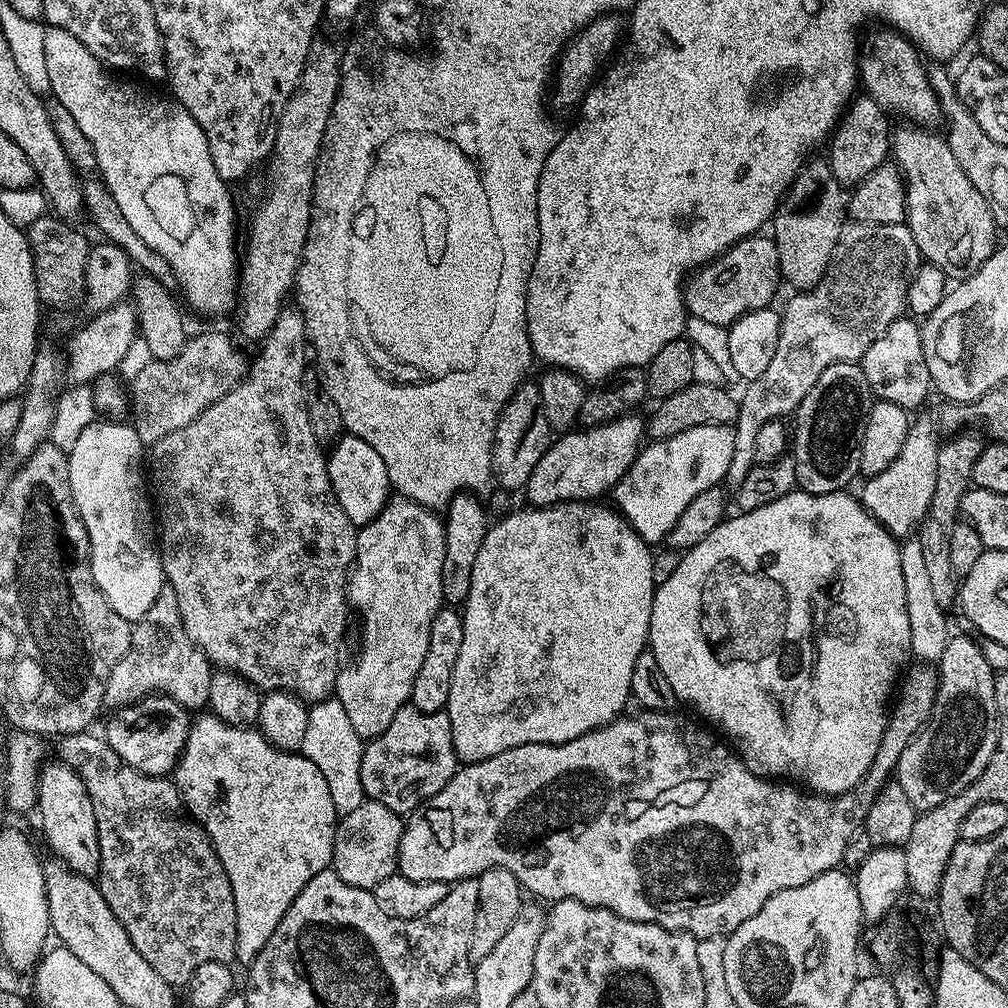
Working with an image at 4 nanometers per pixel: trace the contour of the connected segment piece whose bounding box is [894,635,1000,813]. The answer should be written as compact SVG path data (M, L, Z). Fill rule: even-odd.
M953 635L946 642L938 661L940 685L936 688L936 704L927 727L919 732L898 758L894 778L906 790L917 813L942 806L946 798L954 798L982 770L996 749L1000 737L996 715L996 672L988 656L968 636Z

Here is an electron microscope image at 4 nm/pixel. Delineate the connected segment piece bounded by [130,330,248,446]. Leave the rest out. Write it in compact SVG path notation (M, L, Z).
M201 331L189 337L172 359L148 360L130 384L130 416L136 439L146 446L187 423L220 400L247 375L248 358L220 332Z

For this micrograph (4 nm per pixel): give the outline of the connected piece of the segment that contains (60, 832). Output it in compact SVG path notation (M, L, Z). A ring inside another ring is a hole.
M45 763L38 773L38 813L44 836L52 847L51 855L59 858L70 871L89 878L100 875L98 826L94 822L94 806L80 775L69 764Z

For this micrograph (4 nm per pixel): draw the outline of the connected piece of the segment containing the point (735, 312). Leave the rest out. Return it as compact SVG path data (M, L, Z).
M768 234L747 236L687 277L684 306L691 319L693 316L704 324L731 326L738 318L769 307L779 284L782 277L775 240Z

